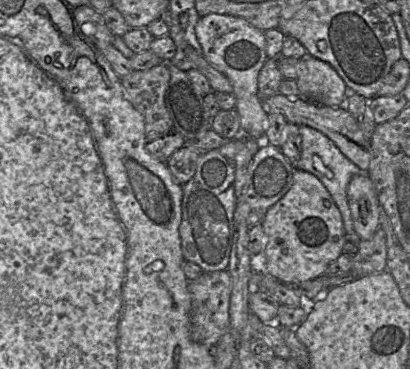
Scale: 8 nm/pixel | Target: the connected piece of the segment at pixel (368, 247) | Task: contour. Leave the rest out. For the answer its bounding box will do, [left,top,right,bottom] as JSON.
[351,227,386,277]

